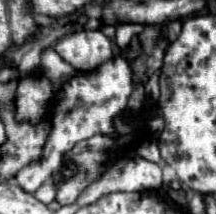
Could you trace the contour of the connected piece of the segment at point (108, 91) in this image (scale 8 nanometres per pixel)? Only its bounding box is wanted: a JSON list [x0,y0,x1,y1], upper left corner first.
[16,56,132,194]

